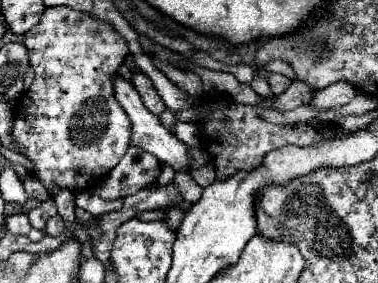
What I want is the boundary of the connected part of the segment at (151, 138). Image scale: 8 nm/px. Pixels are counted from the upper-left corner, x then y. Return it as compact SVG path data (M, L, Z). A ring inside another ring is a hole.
M115 78L115 98L119 100L119 104L125 108L127 116L131 118L131 124L133 124L133 138L131 138L131 144L143 148L145 152L151 152L153 156L157 156L161 162L167 162L171 164L175 170L189 170L191 168L191 158L189 158L189 146L183 144L173 132L169 132L167 128L163 128L163 124L159 122L157 116L153 116L145 104L141 102L137 90L133 84L125 82L123 78Z

